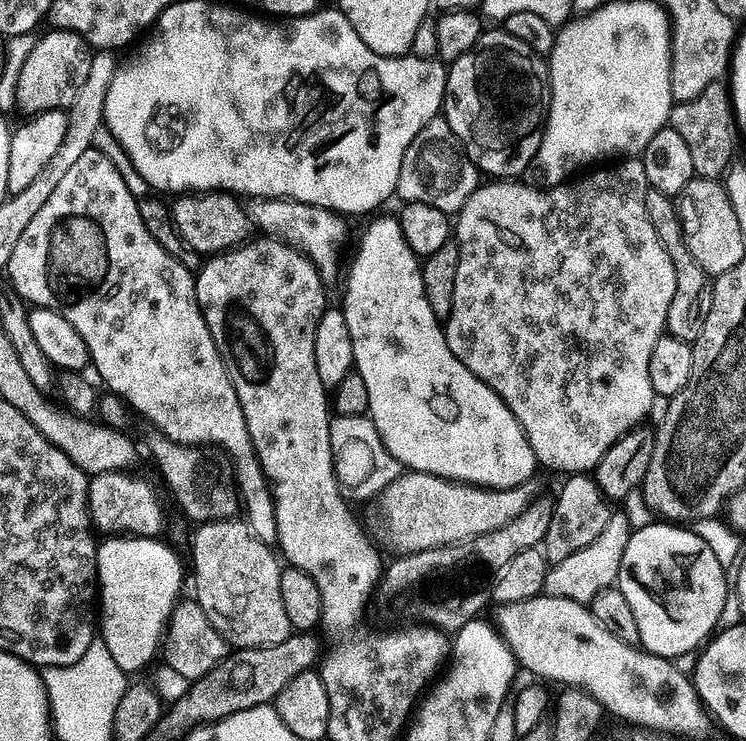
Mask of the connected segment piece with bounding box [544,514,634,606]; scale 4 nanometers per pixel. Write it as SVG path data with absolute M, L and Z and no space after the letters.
M620 514L613 515L612 521L602 530L602 534L590 546L578 550L566 562L555 565L549 571L544 592L549 596L572 599L580 604L591 605L591 600L596 600L600 595L607 593L619 581L622 562L626 558L626 546L630 542L634 531L634 524L631 524L626 517Z

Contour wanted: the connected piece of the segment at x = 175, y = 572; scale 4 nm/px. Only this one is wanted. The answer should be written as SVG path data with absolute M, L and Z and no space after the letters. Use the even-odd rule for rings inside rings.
M117 535L115 538L105 539L101 543L97 550L97 568L96 575L98 577L98 583L100 582L100 616L104 619L104 633L102 633L102 639L104 641L105 648L110 650L110 654L114 658L114 662L118 664L120 669L125 674L133 674L132 672L140 672L148 663L151 662L162 648L162 641L166 635L166 629L168 627L168 619L172 616L172 611L175 610L178 601L181 599L180 591L184 588L184 572L186 576L186 570L180 566L180 560L167 548L164 544L159 544L159 539L139 539L129 538L127 535Z

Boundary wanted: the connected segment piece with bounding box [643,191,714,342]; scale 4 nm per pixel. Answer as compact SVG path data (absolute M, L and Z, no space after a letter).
M649 191L647 195L643 197L643 202L650 214L650 222L658 234L666 254L670 254L670 262L674 262L676 267L676 293L674 294L674 302L670 306L666 332L667 335L679 340L692 342L699 337L704 320L710 314L714 280L713 277L705 274L702 266L698 266L694 262L694 254L690 254L690 246L686 246L677 201L671 197L666 197L661 192Z

